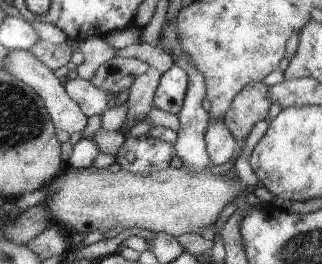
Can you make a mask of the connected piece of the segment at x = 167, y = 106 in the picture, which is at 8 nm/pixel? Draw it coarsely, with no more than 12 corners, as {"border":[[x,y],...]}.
{"border":[[178,64],[162,76],[154,108],[178,116],[190,74]]}

